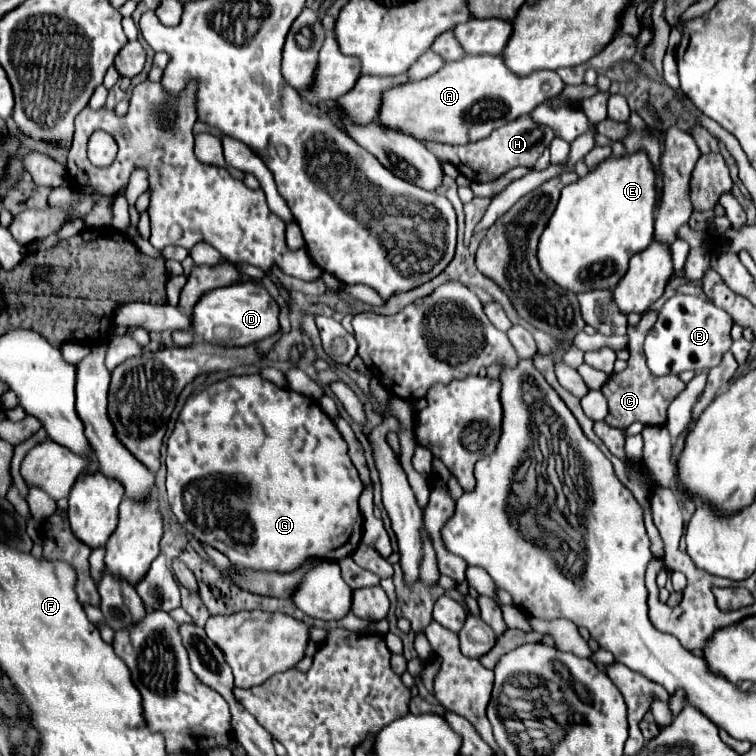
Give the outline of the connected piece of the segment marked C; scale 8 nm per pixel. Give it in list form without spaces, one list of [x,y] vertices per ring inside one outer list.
[[[647,310],[641,316],[641,322],[637,326],[627,328],[627,336],[629,336],[627,350],[631,354],[631,358],[627,362],[627,368],[623,372],[619,372],[619,374],[611,374],[607,378],[607,382],[603,384],[603,388],[601,388],[603,396],[609,402],[609,414],[607,414],[605,422],[609,426],[613,426],[613,428],[627,428],[633,422],[641,422],[645,426],[663,426],[665,420],[667,420],[669,404],[677,398],[677,394],[681,390],[685,390],[685,382],[679,376],[669,374],[669,376],[659,376],[657,378],[657,376],[651,374],[651,370],[645,364],[643,340],[647,336],[647,332],[651,330],[651,326],[655,324],[655,320],[657,320],[657,312]]]

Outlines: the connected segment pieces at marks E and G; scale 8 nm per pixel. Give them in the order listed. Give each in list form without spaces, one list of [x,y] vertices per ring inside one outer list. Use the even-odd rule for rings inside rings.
[[[645,150],[625,156],[609,156],[589,174],[563,188],[553,218],[549,220],[539,240],[539,264],[543,272],[561,288],[571,292],[587,292],[601,288],[615,288],[629,268],[633,254],[641,252],[653,240],[653,220],[657,206],[657,172]]]
[[[229,376],[217,384],[211,384],[203,392],[189,396],[185,402],[175,430],[167,442],[167,494],[173,514],[177,516],[181,528],[193,534],[199,542],[213,546],[223,552],[235,566],[261,570],[261,572],[293,572],[297,566],[305,562],[305,558],[321,558],[321,560],[341,560],[359,546],[363,532],[363,516],[359,512],[359,496],[363,492],[363,482],[355,474],[355,466],[347,454],[347,442],[343,440],[339,428],[333,420],[321,410],[319,402],[297,394],[293,390],[285,390],[265,380],[263,376]]]

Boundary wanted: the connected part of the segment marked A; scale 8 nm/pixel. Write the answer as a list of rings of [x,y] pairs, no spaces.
[[[503,54],[465,56],[463,60],[447,62],[437,74],[433,74],[429,78],[423,78],[417,82],[407,82],[407,84],[387,90],[383,94],[381,116],[377,118],[377,122],[381,122],[383,126],[389,126],[389,128],[401,128],[401,130],[409,132],[411,136],[423,138],[429,142],[469,144],[469,142],[477,142],[477,140],[489,136],[495,128],[533,112],[539,104],[555,98],[563,88],[565,88],[565,84],[557,72],[539,70],[539,72],[531,72],[531,76],[515,76],[507,68]]]

